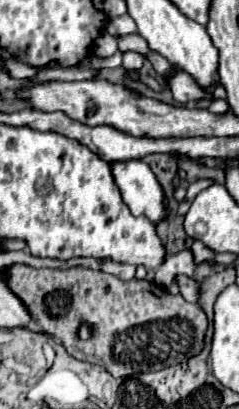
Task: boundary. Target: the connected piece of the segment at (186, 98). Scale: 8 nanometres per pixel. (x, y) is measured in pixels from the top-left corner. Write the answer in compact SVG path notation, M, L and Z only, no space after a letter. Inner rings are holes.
M175 70L173 76L167 78L167 84L177 104L187 104L191 100L199 100L199 96L205 96L203 90L195 84L195 80L183 70Z

